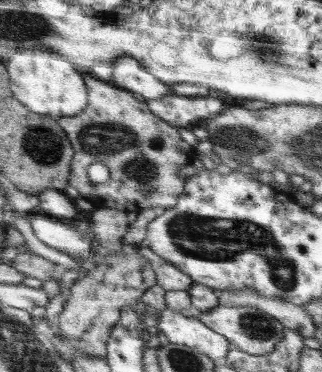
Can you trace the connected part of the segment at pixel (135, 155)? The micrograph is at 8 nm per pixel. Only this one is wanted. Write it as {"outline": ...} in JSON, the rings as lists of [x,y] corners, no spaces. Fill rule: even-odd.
{"outline":[[[89,73],[84,74],[84,82],[88,93],[88,104],[85,109],[77,115],[59,119],[59,125],[74,149],[68,185],[75,187],[80,197],[85,197],[96,206],[116,207],[126,213],[149,208],[161,211],[173,207],[184,191],[187,181],[180,178],[177,172],[196,157],[195,148],[181,138],[178,128],[156,116],[145,101],[139,100],[131,91],[121,89],[114,83],[101,81]],[[93,163],[102,163],[109,169],[107,181],[95,183],[89,179],[87,167]],[[144,187],[150,187],[148,194],[142,194]]]}

